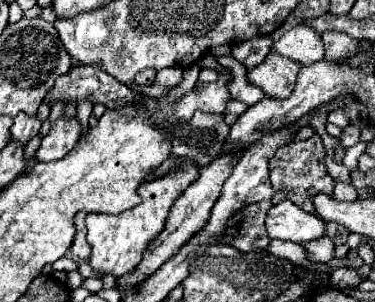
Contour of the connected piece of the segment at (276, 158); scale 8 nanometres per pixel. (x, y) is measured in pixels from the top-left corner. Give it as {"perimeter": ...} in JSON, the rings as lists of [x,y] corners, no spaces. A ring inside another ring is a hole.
{"perimeter":[[[313,135],[305,141],[291,141],[289,145],[279,147],[277,153],[269,159],[269,181],[273,191],[286,191],[287,198],[295,205],[299,205],[307,213],[315,213],[313,197],[317,193],[331,195],[333,187],[335,187],[333,179],[327,175],[323,159],[325,159],[325,147],[323,147],[319,135]]]}

